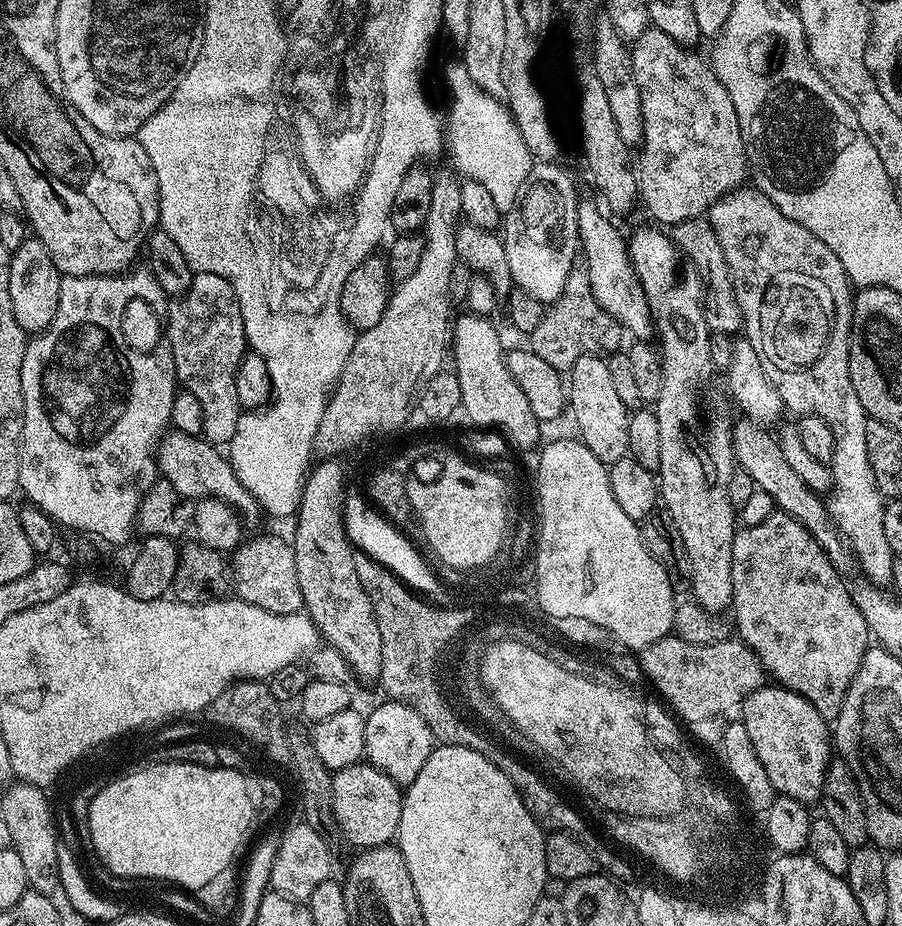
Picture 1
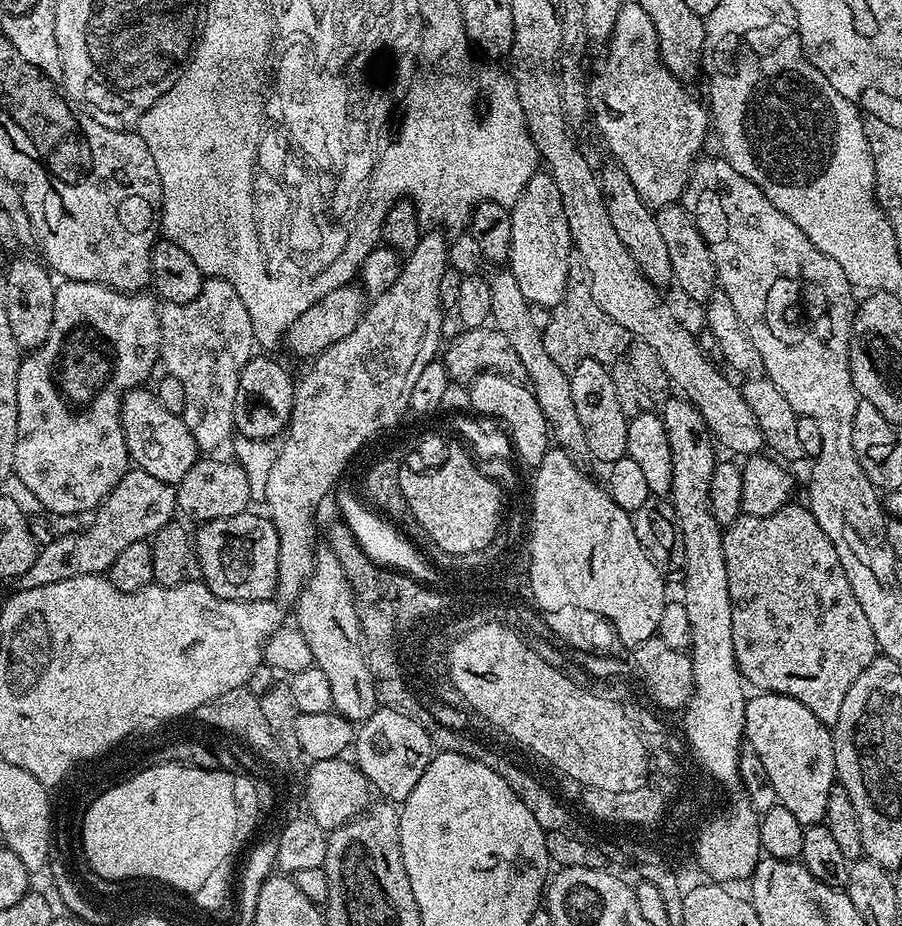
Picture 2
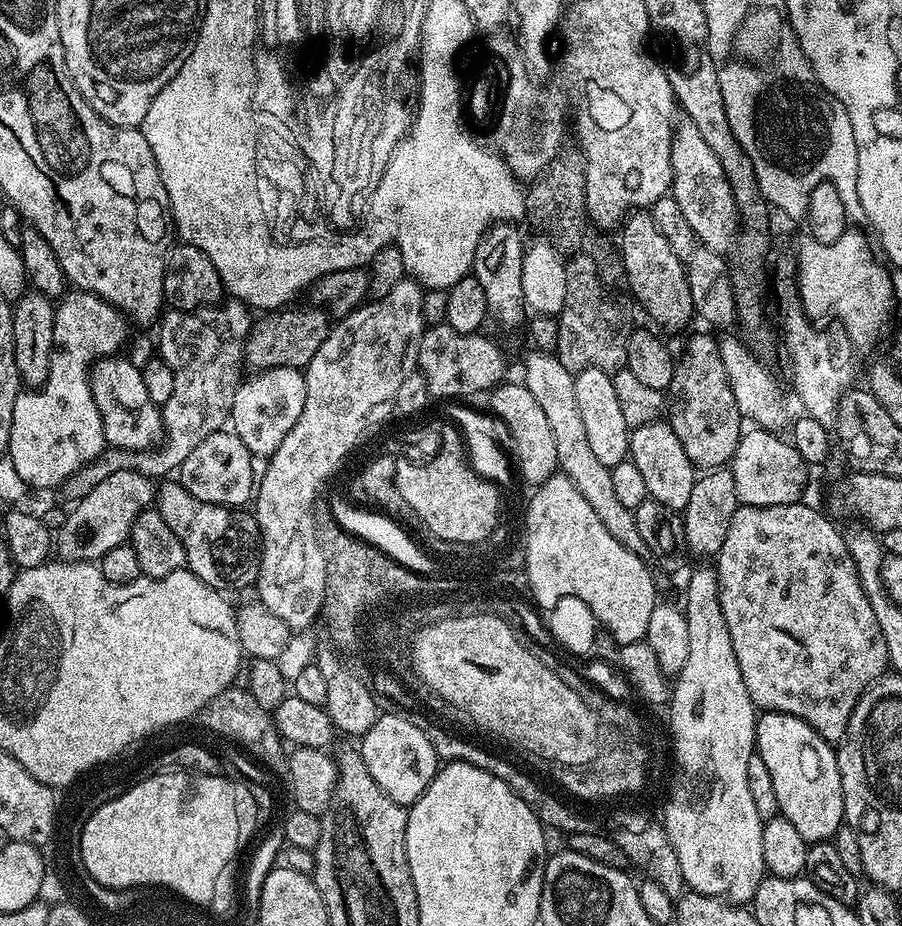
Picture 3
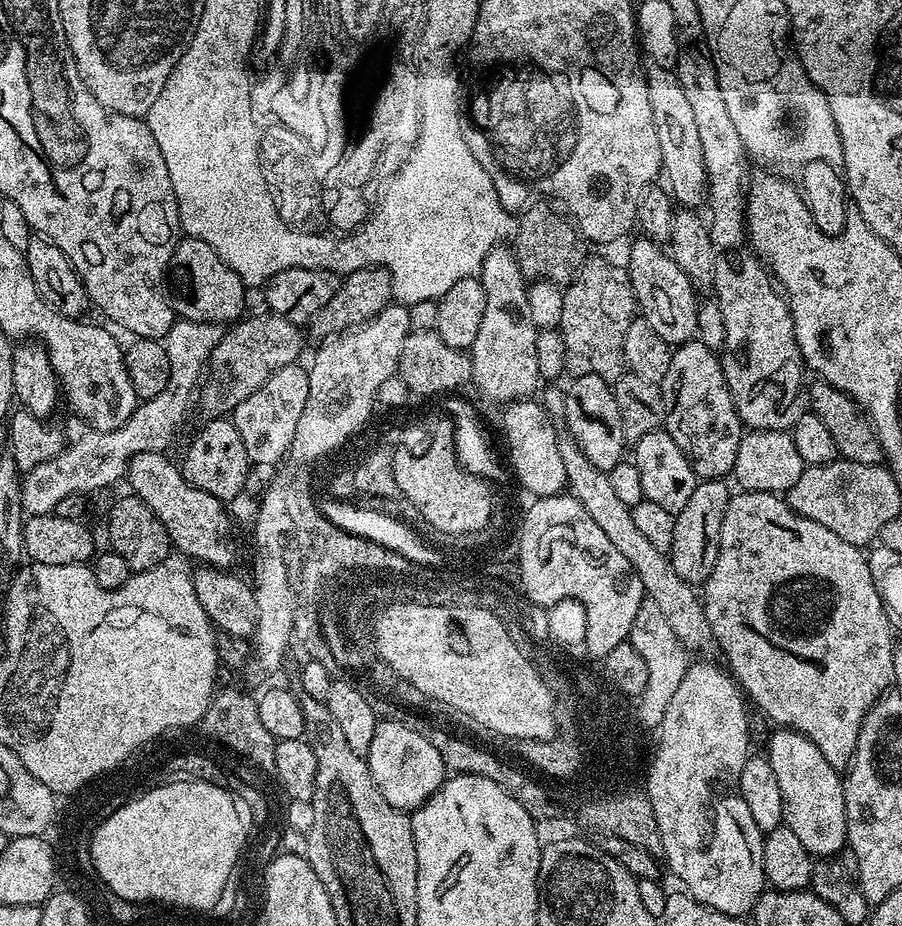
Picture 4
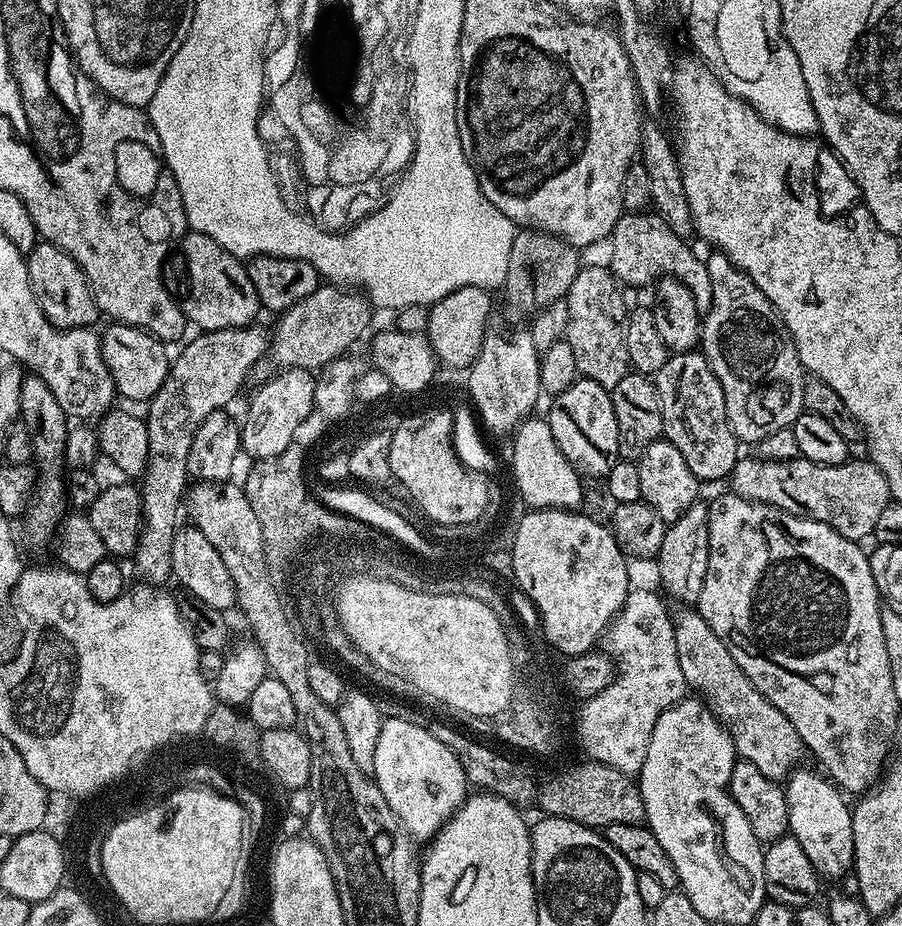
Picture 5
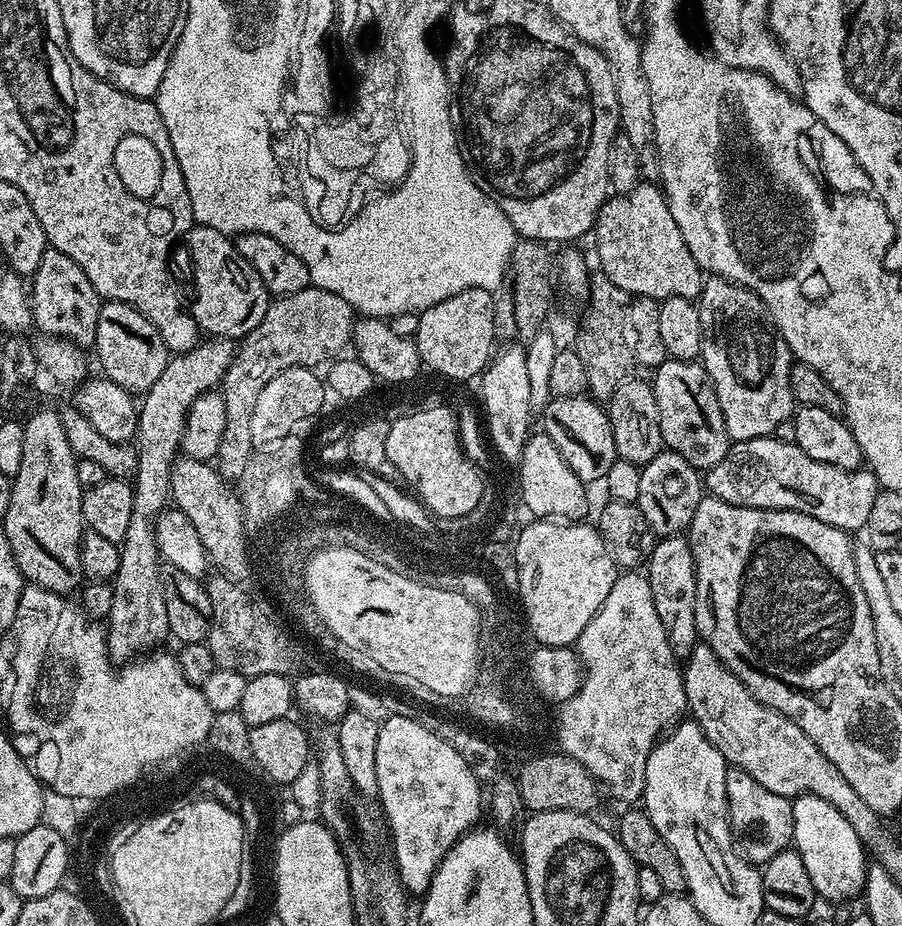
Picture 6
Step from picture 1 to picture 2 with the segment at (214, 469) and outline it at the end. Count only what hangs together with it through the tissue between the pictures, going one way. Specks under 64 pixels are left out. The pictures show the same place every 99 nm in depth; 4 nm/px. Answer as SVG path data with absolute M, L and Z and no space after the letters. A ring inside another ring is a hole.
M144 386L133 388L120 402L120 421L128 455L135 467L175 486L182 478L186 478L186 472L197 462L198 449L194 434L190 434L181 413L166 410L155 391L148 389L147 392L146 389Z

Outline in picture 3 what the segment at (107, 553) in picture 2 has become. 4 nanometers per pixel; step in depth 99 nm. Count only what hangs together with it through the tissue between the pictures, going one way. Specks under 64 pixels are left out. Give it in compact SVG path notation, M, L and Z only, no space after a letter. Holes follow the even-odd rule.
M123 468L102 478L102 482L98 482L98 486L90 490L90 494L86 494L71 505L65 525L54 532L55 555L60 555L57 557L65 564L99 562L109 550L114 550L114 546L125 543L129 539L135 520L144 511L153 507L157 491L153 477L143 476L134 468Z

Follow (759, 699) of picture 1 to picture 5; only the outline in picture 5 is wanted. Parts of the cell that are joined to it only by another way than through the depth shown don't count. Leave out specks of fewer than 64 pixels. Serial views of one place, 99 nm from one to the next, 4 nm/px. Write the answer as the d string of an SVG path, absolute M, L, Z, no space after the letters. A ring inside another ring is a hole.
M797 770L788 777L784 797L788 807L788 832L806 850L806 858L821 877L849 875L854 858L852 810L845 793L827 775Z

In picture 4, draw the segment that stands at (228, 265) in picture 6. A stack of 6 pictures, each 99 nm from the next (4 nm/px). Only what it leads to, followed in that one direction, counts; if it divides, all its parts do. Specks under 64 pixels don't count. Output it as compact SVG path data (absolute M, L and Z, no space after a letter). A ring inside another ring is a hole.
M184 238L177 243L174 254L172 255L172 264L174 265L174 276L180 279L180 288L184 293L181 294L180 300L175 301L174 307L177 317L185 320L197 320L198 322L210 322L221 326L231 325L233 322L239 321L245 315L244 312L244 291L246 285L238 278L238 274L226 266L226 262L216 253L216 249L212 248L205 240L197 240L195 238Z

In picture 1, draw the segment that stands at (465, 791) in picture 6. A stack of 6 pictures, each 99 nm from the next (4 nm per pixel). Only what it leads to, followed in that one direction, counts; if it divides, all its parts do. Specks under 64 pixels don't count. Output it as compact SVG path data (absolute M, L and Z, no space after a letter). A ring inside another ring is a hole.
M385 699L383 703L364 717L366 740L363 759L382 770L382 774L389 776L395 784L407 786L418 778L418 770L426 766L426 758L430 758L434 747L434 737L430 726L422 722L418 710L397 700Z

